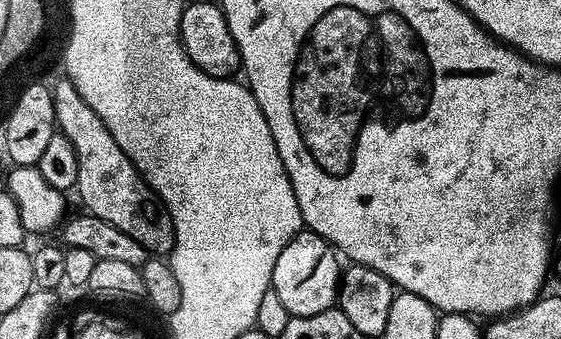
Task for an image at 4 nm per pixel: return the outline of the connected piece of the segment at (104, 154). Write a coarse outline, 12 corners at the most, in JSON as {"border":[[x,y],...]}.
{"border":[[68,76],[52,82],[84,212],[150,255],[171,215]]}

